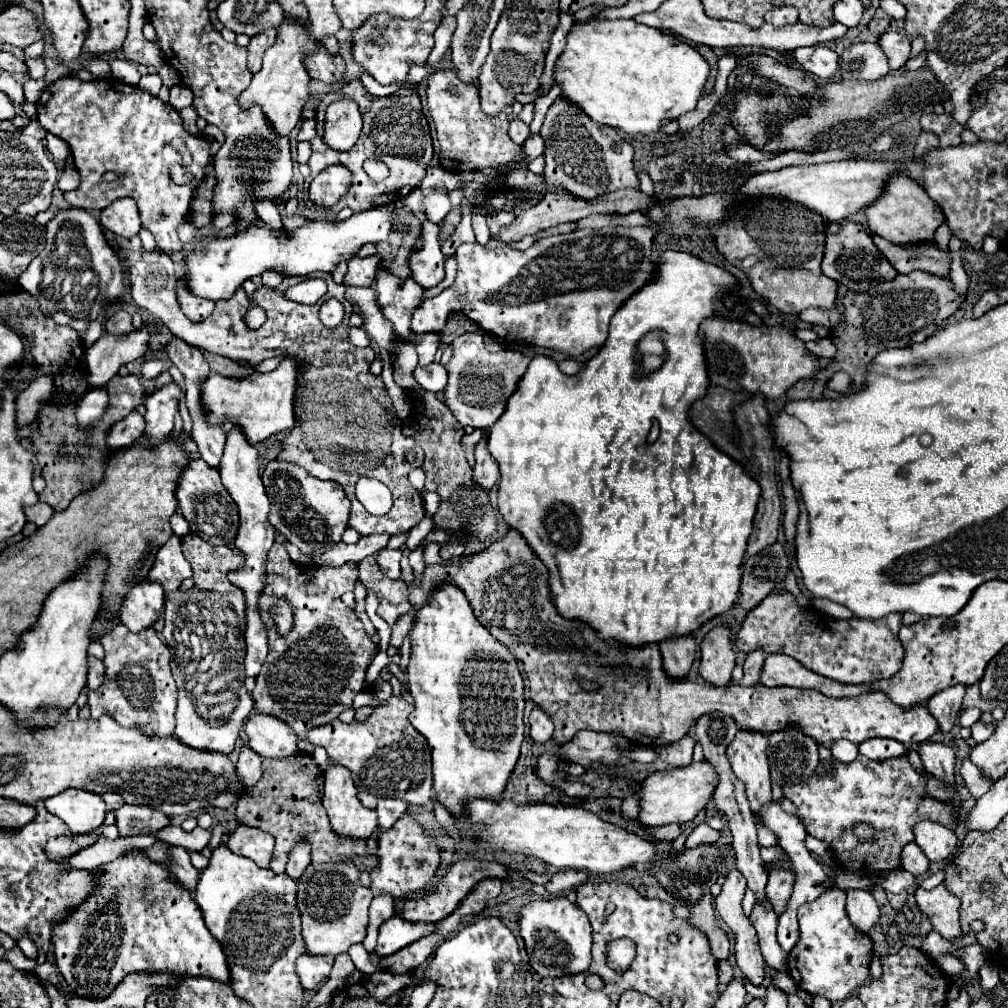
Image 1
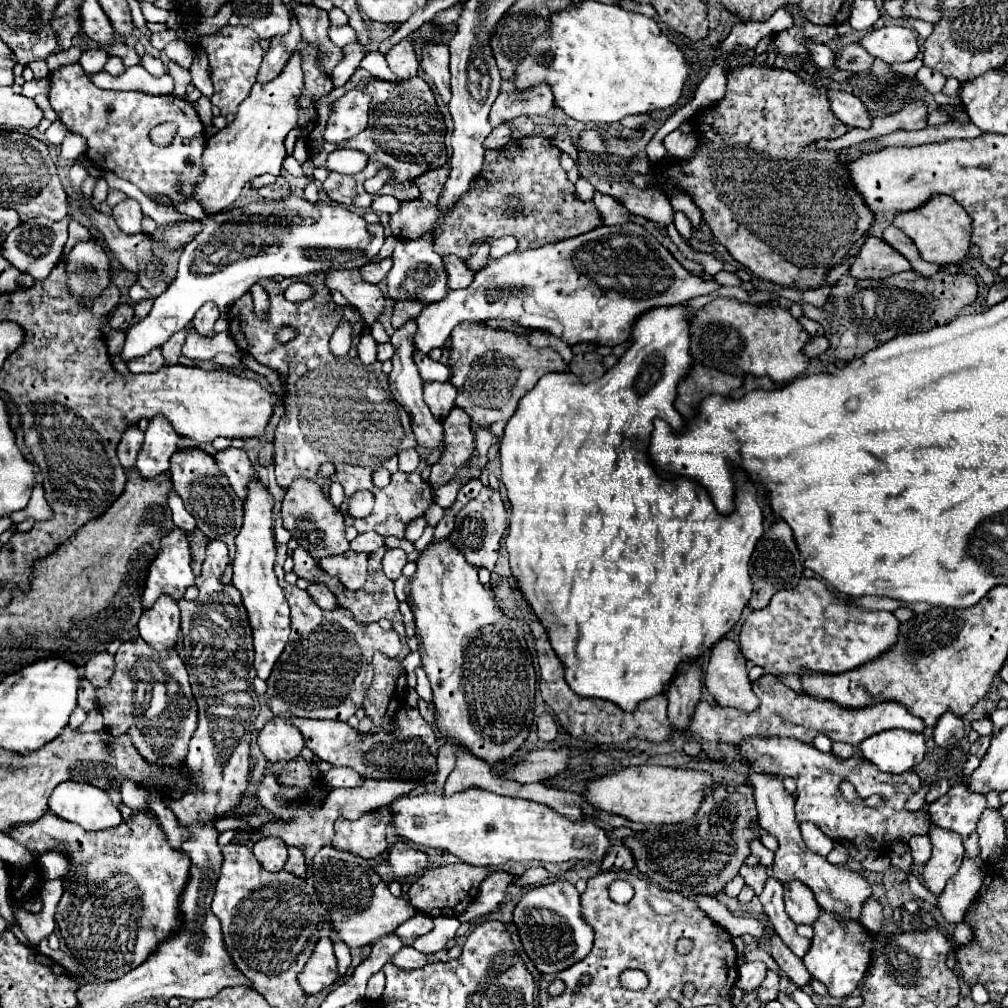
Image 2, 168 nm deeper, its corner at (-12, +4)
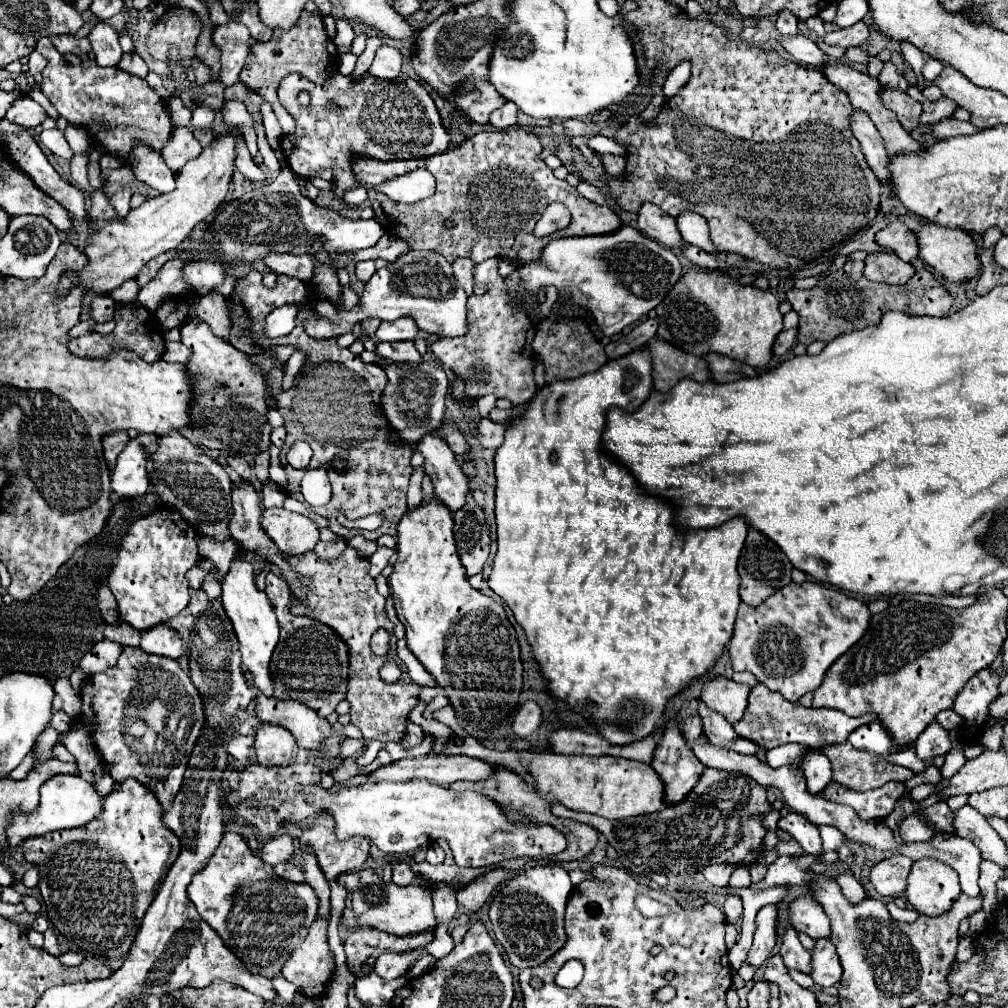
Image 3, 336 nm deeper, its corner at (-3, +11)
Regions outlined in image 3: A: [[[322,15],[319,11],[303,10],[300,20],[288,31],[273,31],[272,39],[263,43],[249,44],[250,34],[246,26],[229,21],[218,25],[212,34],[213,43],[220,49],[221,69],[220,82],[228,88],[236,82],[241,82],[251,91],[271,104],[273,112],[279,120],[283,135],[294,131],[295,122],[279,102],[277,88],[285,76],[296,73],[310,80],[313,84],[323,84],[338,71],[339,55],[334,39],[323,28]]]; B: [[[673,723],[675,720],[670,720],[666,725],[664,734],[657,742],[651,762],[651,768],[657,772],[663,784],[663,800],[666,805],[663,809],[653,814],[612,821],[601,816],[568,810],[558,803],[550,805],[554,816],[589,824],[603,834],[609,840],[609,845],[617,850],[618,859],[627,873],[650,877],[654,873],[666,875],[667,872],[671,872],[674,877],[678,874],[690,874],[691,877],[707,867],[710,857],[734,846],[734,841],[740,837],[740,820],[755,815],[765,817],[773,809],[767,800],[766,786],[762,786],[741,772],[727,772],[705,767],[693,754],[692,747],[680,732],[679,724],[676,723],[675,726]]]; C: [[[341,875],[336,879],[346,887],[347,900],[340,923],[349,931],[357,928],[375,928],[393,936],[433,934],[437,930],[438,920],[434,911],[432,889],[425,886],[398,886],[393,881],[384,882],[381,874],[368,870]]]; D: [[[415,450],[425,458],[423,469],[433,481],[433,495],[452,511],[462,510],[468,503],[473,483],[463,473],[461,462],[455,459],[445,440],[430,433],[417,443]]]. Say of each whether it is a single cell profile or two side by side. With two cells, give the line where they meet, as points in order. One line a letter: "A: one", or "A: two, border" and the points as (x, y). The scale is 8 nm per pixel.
A: two, border (250, 45), (249, 53), (238, 74), (239, 81)
B: two, border (706, 767), (683, 801), (674, 805), (666, 805)
C: one
D: one

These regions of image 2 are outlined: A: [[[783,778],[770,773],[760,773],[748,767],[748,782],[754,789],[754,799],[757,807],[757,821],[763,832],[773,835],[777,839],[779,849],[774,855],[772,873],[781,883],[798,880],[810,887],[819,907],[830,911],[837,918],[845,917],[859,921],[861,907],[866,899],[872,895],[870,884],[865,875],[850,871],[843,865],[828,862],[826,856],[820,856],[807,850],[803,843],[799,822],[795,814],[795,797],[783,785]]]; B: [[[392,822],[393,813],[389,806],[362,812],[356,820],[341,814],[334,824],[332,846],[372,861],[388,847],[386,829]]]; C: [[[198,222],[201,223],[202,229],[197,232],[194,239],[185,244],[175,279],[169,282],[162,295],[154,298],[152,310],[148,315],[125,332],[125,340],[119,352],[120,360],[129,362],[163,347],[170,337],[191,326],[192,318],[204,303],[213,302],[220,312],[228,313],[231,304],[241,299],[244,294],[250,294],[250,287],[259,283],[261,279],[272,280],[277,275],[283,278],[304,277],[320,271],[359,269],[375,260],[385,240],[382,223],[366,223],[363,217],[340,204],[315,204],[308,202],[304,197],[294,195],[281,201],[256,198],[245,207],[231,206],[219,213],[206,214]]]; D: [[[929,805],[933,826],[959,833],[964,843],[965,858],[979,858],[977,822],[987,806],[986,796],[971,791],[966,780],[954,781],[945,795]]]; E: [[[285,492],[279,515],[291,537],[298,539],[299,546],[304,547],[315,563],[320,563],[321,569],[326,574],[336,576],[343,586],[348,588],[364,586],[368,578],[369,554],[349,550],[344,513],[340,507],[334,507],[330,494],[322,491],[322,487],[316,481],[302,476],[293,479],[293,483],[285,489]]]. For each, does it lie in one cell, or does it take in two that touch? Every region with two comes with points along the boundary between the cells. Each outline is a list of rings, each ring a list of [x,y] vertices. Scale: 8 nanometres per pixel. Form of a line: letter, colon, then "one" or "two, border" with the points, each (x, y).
A: one
B: one
C: one
D: one
E: two, border (348, 550), (326, 556), (320, 562)

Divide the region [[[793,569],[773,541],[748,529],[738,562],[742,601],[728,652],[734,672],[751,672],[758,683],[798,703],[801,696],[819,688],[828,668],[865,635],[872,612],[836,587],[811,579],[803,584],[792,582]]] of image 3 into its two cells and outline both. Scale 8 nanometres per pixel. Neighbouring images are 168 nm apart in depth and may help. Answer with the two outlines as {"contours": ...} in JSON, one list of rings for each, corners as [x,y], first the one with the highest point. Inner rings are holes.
{"contours":[[[[749,528],[738,562],[741,600],[749,606],[759,606],[769,596],[792,582],[791,572],[793,569],[794,566],[789,562],[787,556],[783,554],[783,551],[780,551],[773,541],[754,528]]],[[[811,579],[803,584],[790,582],[759,606],[749,606],[741,601],[734,622],[733,636],[728,642],[731,666],[734,672],[751,672],[758,683],[771,691],[779,692],[788,702],[798,703],[801,696],[808,692],[813,693],[819,688],[828,668],[865,635],[871,616],[872,612],[864,602],[852,598],[841,589]]]]}

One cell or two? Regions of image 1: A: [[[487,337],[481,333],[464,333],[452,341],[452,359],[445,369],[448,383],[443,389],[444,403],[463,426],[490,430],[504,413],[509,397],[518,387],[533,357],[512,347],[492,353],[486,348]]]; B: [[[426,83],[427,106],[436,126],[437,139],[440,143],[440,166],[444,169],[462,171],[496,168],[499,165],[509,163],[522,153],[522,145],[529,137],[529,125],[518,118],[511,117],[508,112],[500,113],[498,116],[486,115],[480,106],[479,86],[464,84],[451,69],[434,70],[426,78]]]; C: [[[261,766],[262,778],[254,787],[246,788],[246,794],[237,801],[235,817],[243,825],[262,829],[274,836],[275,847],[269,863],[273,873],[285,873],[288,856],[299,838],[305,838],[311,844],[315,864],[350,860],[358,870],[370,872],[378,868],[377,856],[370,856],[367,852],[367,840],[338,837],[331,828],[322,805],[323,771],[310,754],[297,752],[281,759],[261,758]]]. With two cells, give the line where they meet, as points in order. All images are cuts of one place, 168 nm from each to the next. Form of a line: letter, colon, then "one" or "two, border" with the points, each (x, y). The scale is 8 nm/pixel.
A: one
B: two, border (510, 116), (508, 135), (521, 146)
C: one

